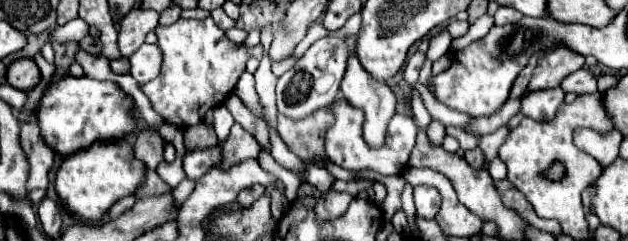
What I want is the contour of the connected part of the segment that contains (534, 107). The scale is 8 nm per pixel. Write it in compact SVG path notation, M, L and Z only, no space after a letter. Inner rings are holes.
M560 86L550 90L538 90L524 96L522 114L538 122L548 122L556 116L556 110L562 102L564 102L564 90Z

